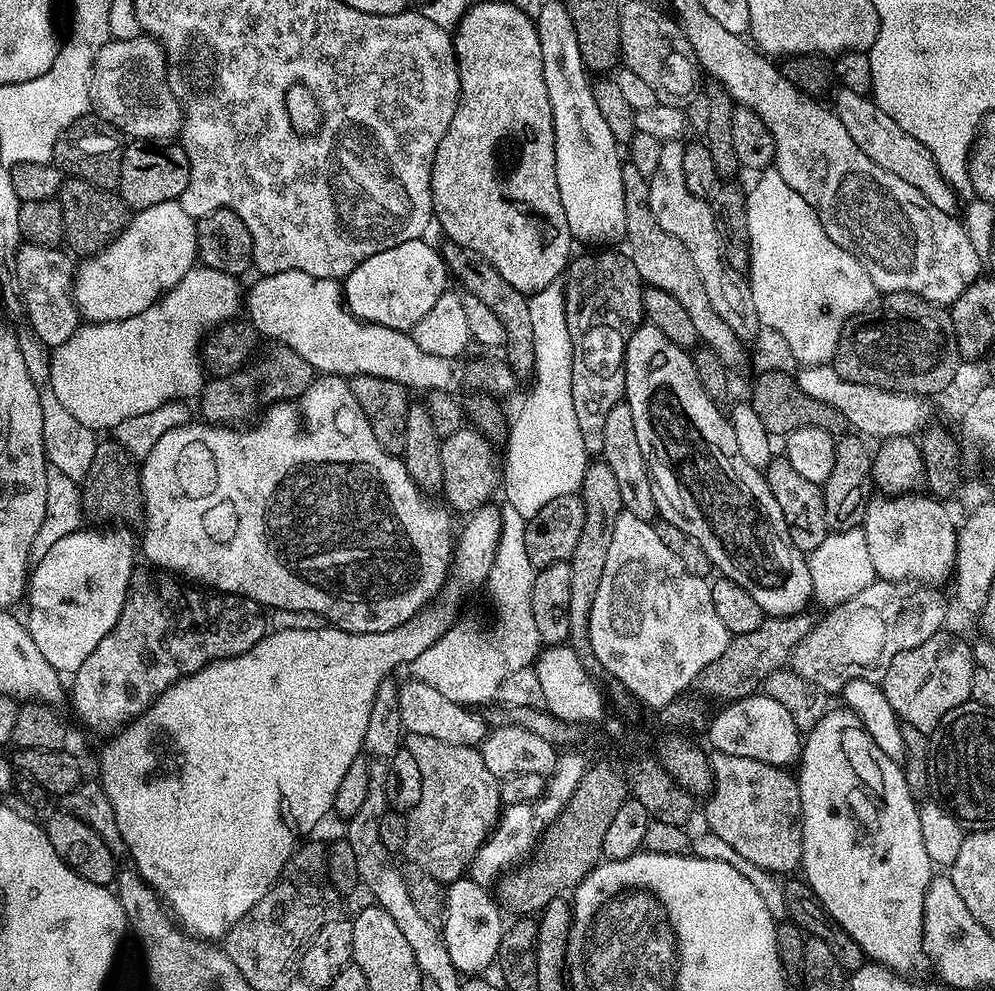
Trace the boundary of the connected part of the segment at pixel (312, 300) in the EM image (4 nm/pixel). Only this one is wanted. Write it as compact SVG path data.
M302 270L261 275L259 279L246 292L247 323L254 325L261 337L268 339L269 336L276 340L272 342L277 345L294 350L294 354L306 358L306 362L317 373L345 378L390 378L390 382L398 382L409 390L421 388L424 394L432 390L456 394L459 388L468 387L472 392L480 392L485 388L488 391L485 393L501 398L510 395L516 388L518 377L503 359L438 358L438 354L423 352L408 332L359 320L344 303L344 294L337 281L314 278Z

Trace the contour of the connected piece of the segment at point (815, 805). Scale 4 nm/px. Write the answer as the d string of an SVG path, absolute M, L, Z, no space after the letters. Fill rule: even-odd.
M843 706L833 707L824 713L824 716L806 734L802 744L802 751L798 761L798 783L800 785L800 801L802 802L802 876L811 893L820 901L824 911L828 913L828 919L836 924L858 946L862 946L865 957L871 963L880 964L883 968L889 968L892 972L912 974L920 964L920 959L925 959L924 951L924 899L926 890L930 886L934 875L934 865L930 854L926 854L926 845L922 843L922 822L917 797L912 795L910 786L904 777L904 769L897 761L891 760L878 746L874 746L874 738L862 726L862 722L854 712L849 712Z

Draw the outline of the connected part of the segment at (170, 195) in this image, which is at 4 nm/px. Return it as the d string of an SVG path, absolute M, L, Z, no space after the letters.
M132 142L124 149L118 195L129 209L158 206L158 202L179 200L190 182L190 162L176 142Z

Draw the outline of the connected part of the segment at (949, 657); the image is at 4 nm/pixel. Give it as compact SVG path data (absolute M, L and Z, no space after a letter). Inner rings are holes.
M948 630L935 632L922 646L913 646L911 650L902 650L902 654L890 662L890 670L886 670L882 687L886 694L886 702L894 710L896 719L901 725L909 724L915 729L930 734L954 710L954 706L962 706L972 700L972 683L976 673L976 660L972 656L972 644L960 636L951 636Z

